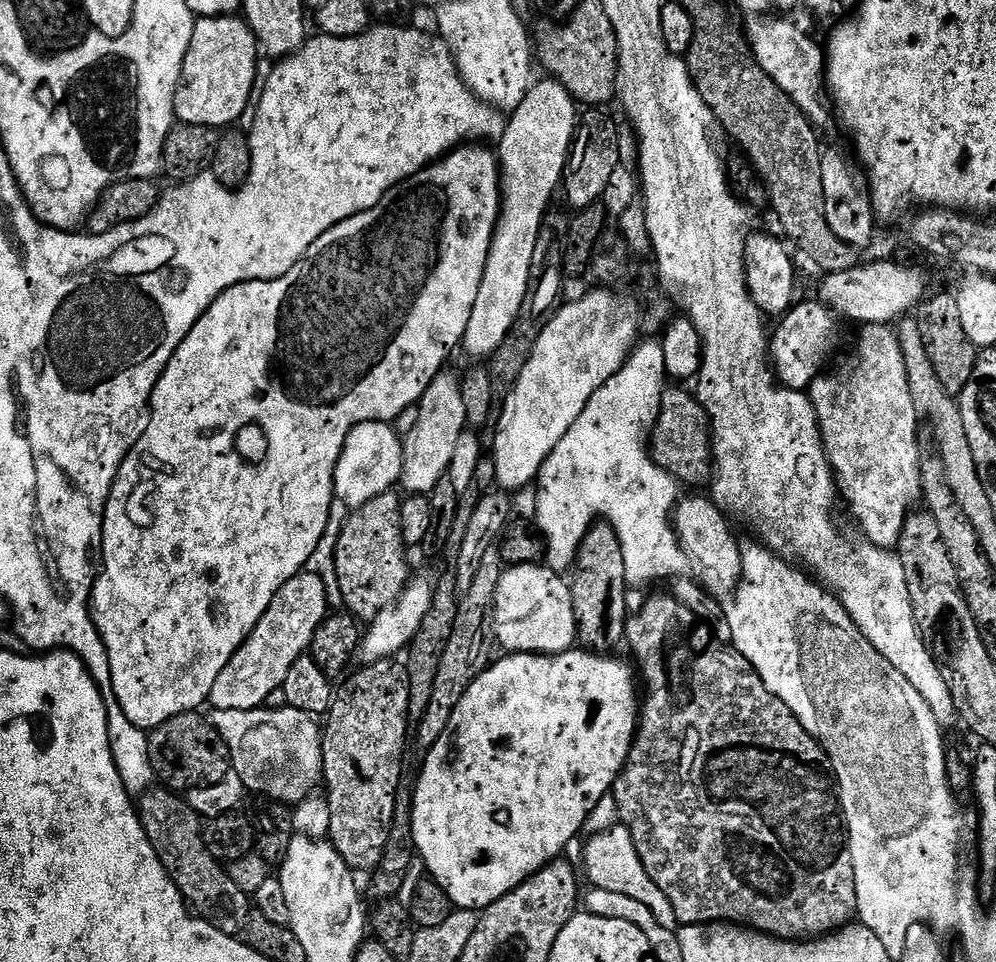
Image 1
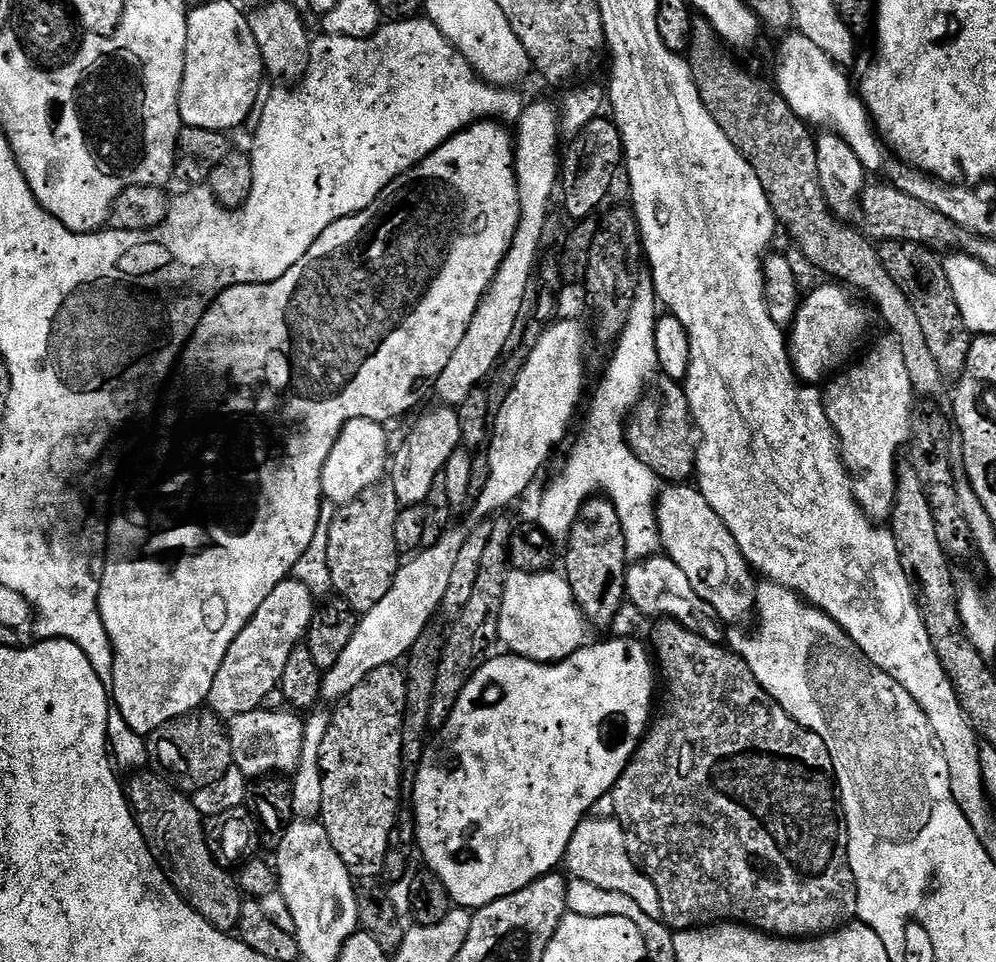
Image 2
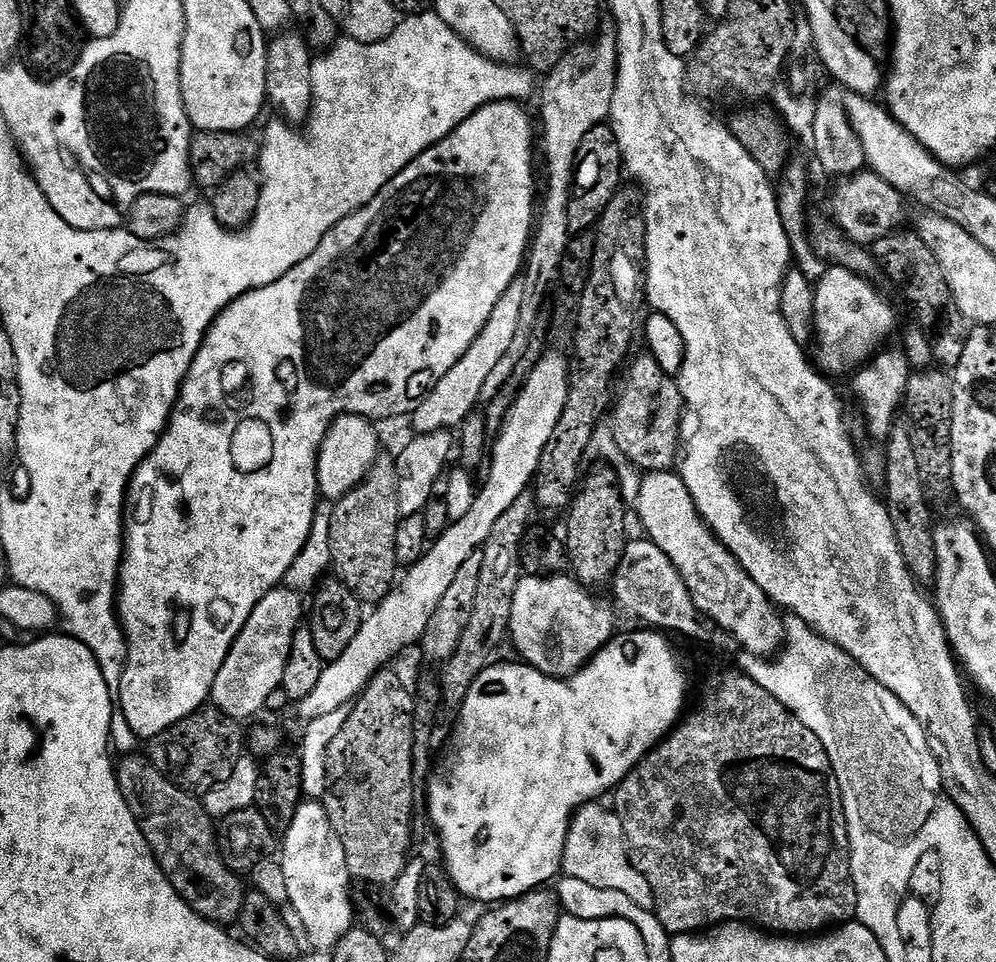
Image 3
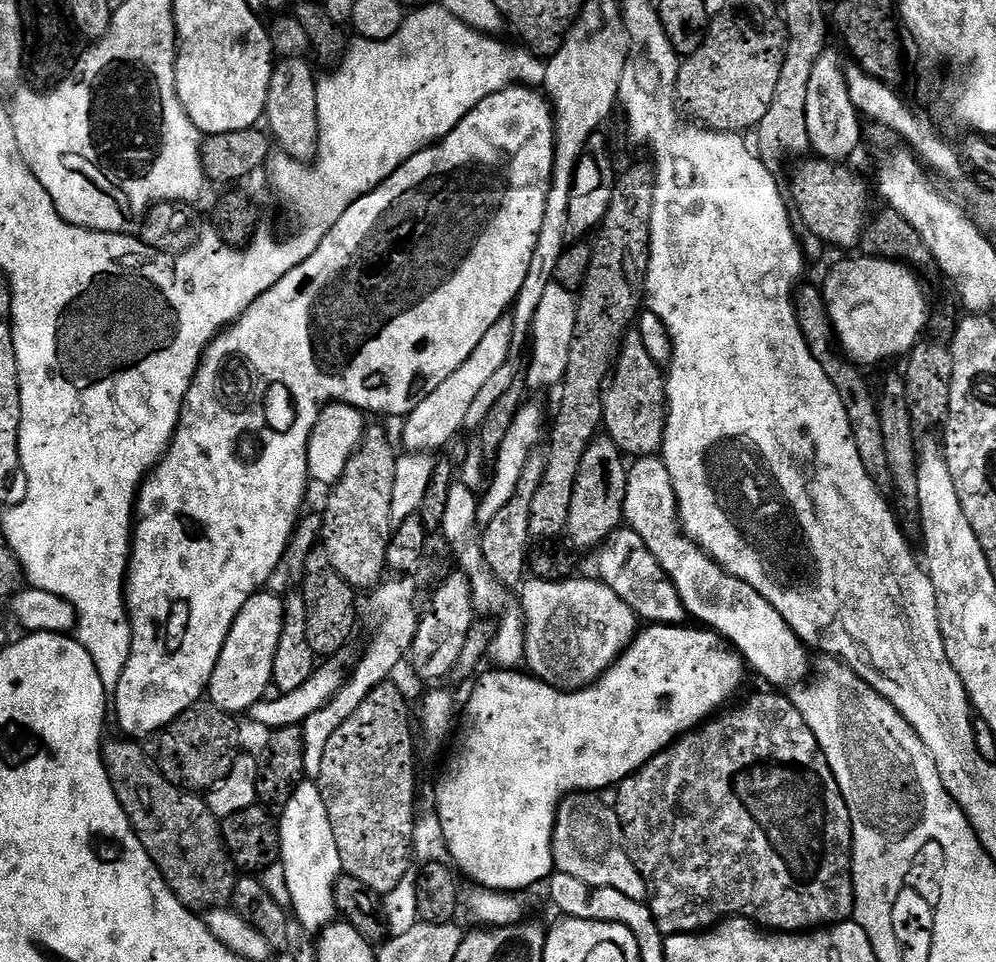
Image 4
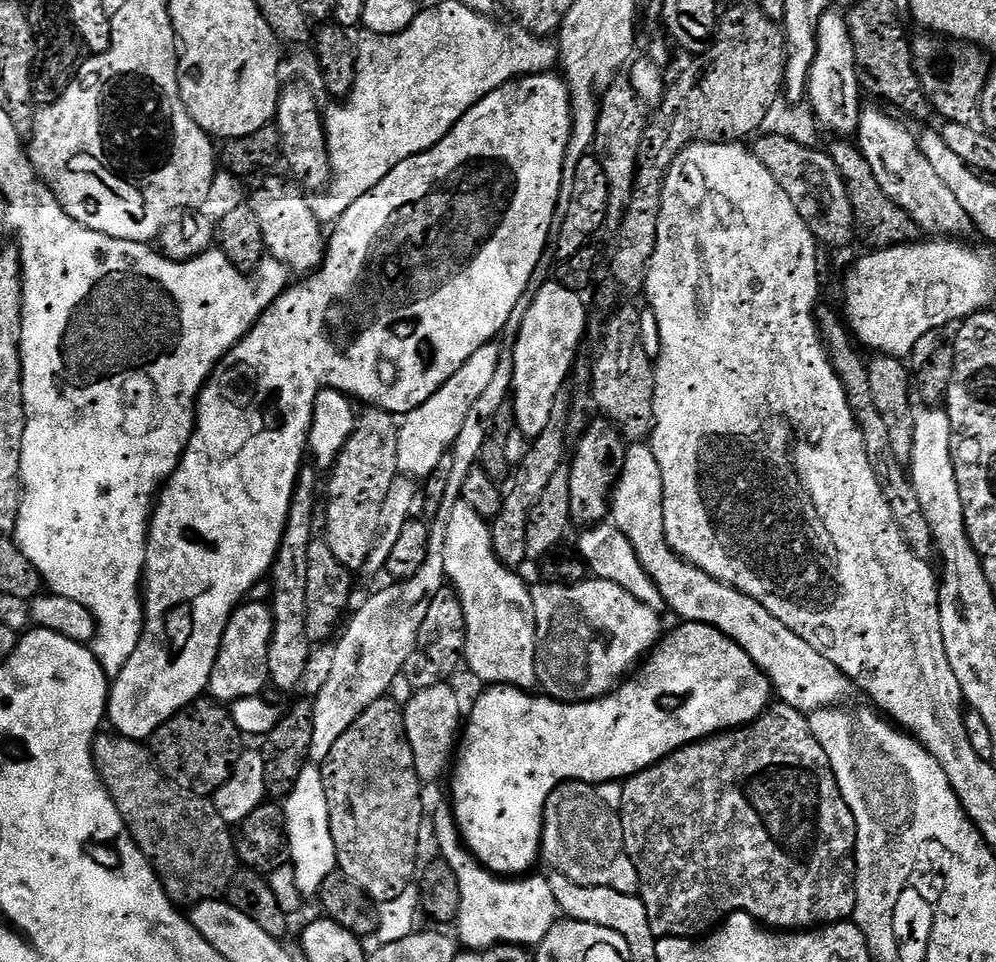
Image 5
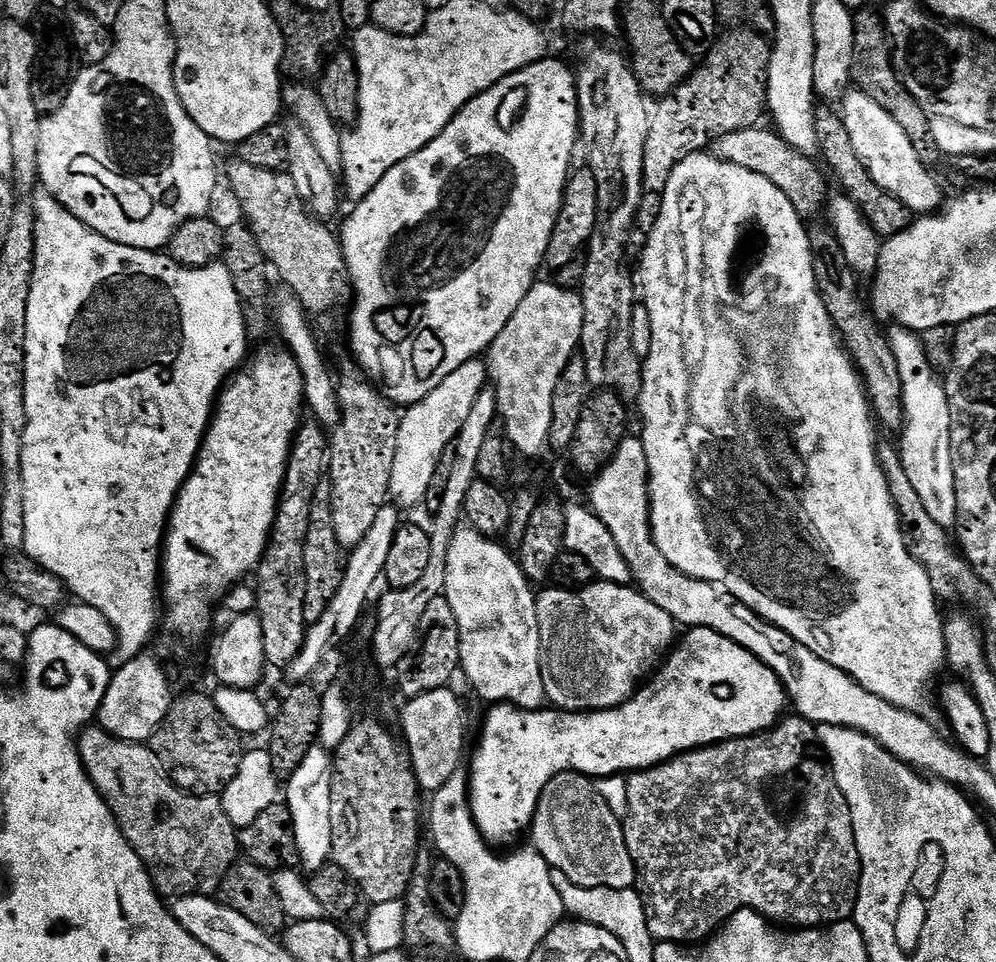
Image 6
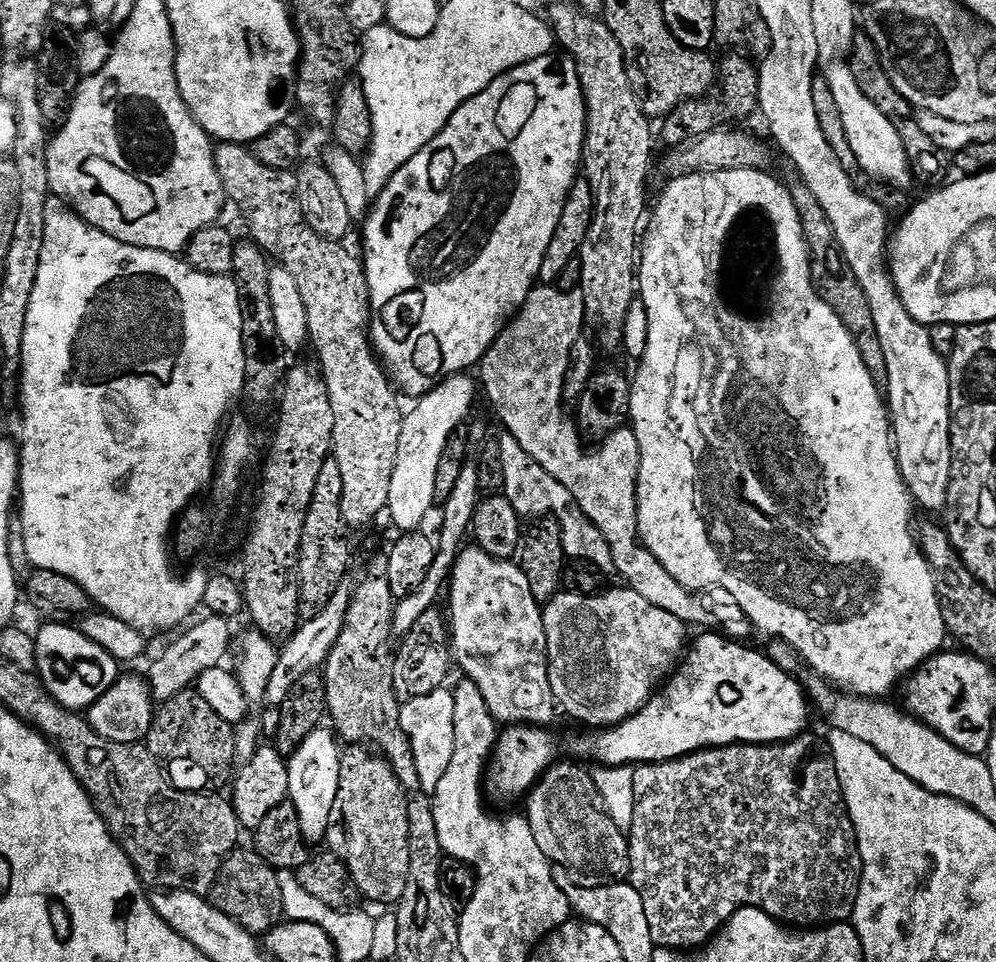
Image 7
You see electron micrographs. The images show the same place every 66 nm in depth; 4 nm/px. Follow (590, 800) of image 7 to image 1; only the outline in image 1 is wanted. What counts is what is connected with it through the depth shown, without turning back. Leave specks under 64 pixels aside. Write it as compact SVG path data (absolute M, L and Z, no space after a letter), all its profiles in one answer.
M623 826L608 828L604 832L595 833L592 841L584 848L584 872L588 875L588 884L593 888L611 890L614 894L626 894L642 902L642 906L650 909L650 914L658 918L658 926L675 929L678 921L674 914L674 906L670 906L670 898L654 886L650 874L646 874L646 866L642 866L642 858L638 858L638 850L634 846L634 838L630 830Z

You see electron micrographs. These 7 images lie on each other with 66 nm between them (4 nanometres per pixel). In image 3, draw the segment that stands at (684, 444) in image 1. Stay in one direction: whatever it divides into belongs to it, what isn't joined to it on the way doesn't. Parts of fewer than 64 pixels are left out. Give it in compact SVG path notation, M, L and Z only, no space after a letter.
M641 354L636 361L631 361L630 367L627 369L628 381L624 384L624 389L619 389L618 395L615 397L614 403L610 408L610 427L612 429L612 437L618 446L621 457L633 468L641 473L649 472L666 472L675 469L678 464L678 457L682 452L680 443L680 422L684 418L684 399L680 393L680 385L677 377L667 376L662 370L662 366L658 366L658 362L654 362L654 358L647 354Z

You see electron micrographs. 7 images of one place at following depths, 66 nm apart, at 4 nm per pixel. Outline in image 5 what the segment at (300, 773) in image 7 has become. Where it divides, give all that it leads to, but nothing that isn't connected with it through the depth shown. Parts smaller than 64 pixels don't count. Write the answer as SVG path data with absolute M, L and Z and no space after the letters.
M305 766L298 782L292 787L292 793L283 801L284 817L288 827L288 854L298 882L301 897L315 897L322 882L337 871L334 838L330 834L330 810L326 802L326 786L316 766Z

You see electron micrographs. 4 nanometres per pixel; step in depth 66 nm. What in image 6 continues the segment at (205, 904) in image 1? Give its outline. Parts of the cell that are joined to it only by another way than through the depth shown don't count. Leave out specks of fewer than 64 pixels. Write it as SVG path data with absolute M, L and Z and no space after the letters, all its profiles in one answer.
M105 728L83 729L78 747L90 782L114 814L126 842L142 858L161 897L215 897L242 852L238 830L226 818L219 795L198 796L177 788L147 743L120 740Z

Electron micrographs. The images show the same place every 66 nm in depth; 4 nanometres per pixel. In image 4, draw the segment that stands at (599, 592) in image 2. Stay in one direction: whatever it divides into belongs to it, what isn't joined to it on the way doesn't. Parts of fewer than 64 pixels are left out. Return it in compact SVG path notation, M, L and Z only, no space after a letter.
M593 440L582 458L582 466L578 466L578 482L574 482L574 498L570 498L570 518L566 536L567 539L572 539L570 544L573 549L599 549L604 539L625 523L624 499L628 485L628 470L625 455L613 440Z

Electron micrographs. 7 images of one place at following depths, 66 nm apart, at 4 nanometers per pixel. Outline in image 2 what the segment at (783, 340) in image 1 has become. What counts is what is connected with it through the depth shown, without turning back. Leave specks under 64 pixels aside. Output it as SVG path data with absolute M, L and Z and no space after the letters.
M824 283L801 299L788 340L792 369L801 381L809 386L819 385L820 379L823 381L839 373L857 355L856 347L859 346L860 339L868 328L868 316L860 309L859 302L852 300L853 293L839 283Z

